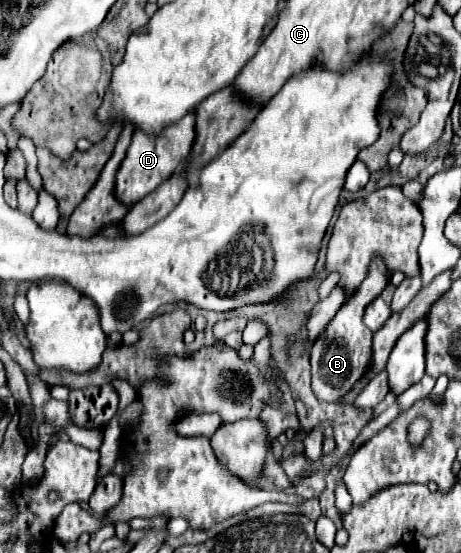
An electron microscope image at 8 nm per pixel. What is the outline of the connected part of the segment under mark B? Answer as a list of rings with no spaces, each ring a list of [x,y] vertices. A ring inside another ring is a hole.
[[[375,259],[367,279],[353,293],[353,297],[341,307],[341,311],[337,311],[337,315],[331,319],[323,335],[313,343],[311,347],[311,389],[317,399],[337,401],[341,395],[353,389],[353,383],[357,383],[357,379],[361,379],[361,375],[365,373],[365,367],[369,367],[369,347],[371,347],[373,333],[363,323],[363,309],[381,295],[385,285],[387,285],[387,269],[379,259]]]

